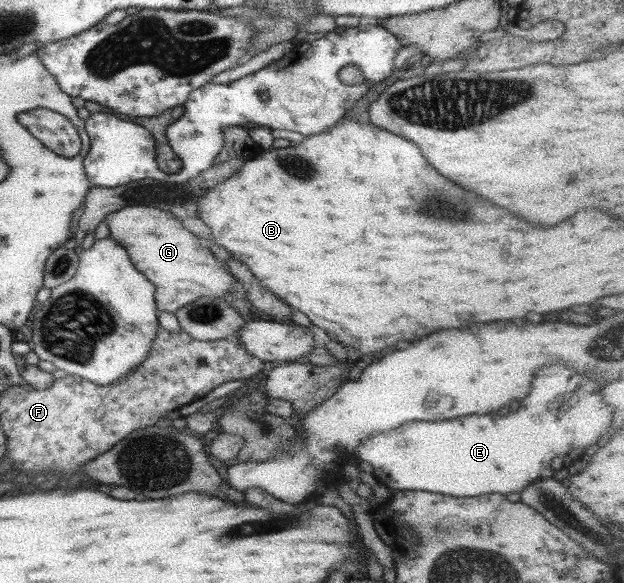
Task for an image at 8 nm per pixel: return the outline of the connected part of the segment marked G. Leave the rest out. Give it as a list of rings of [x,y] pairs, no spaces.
[[[133,205],[109,212],[103,221],[108,228],[108,236],[125,249],[135,270],[138,270],[154,286],[154,304],[159,312],[174,313],[177,309],[203,296],[223,299],[225,292],[229,292],[231,286],[237,282],[229,271],[225,271],[225,265],[215,260],[209,250],[201,248],[199,239],[194,233],[187,232],[181,221],[171,213],[149,206]]]

